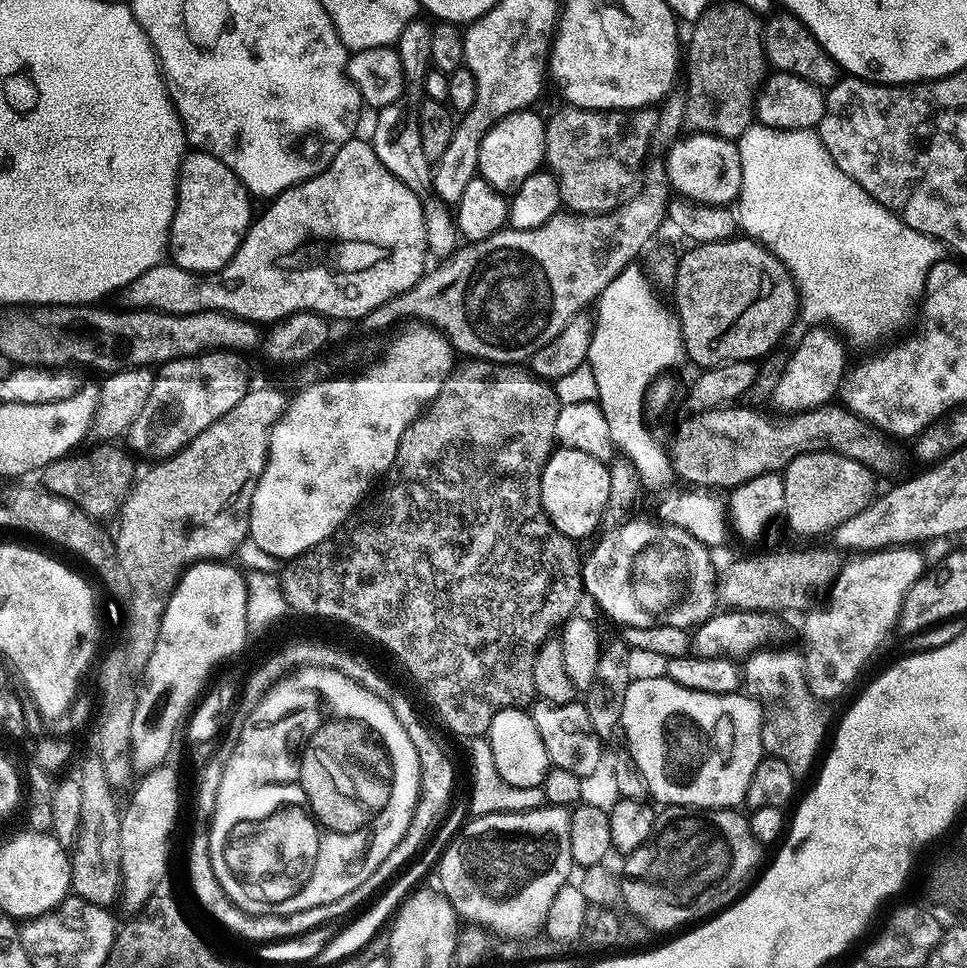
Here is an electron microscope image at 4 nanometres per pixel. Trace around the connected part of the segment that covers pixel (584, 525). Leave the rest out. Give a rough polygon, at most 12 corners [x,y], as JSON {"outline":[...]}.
{"outline":[[557,447],[540,479],[553,529],[583,541],[605,519],[610,470]]}

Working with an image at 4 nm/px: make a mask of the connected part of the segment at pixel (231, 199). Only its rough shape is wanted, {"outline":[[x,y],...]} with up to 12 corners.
{"outline":[[221,160],[180,164],[171,263],[211,274],[254,219],[248,188]]}

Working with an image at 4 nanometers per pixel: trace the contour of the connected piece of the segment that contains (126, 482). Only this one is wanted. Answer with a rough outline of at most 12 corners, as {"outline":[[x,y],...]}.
{"outline":[[116,442],[58,458],[44,491],[87,513],[113,513],[138,476]]}

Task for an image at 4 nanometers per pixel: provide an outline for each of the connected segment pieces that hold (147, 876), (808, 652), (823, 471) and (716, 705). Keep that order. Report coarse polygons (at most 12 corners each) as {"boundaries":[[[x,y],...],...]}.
{"boundaries":[[[172,762],[120,812],[118,904],[135,914],[168,872],[180,812]],[[916,546],[853,555],[803,617],[804,676],[842,695],[926,571]],[[834,451],[784,468],[782,516],[835,533],[874,499],[877,477]],[[667,675],[622,704],[653,801],[744,804],[766,753],[764,712],[739,691]]]}

